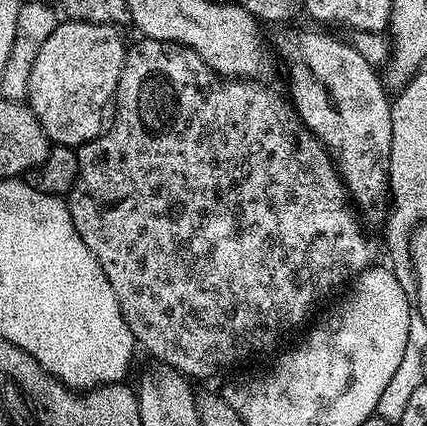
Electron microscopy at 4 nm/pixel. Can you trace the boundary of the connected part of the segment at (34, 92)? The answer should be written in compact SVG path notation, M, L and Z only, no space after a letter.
M62 20L44 40L40 56L32 64L26 97L51 143L77 148L103 133L102 113L115 97L128 49L122 33L108 24Z

